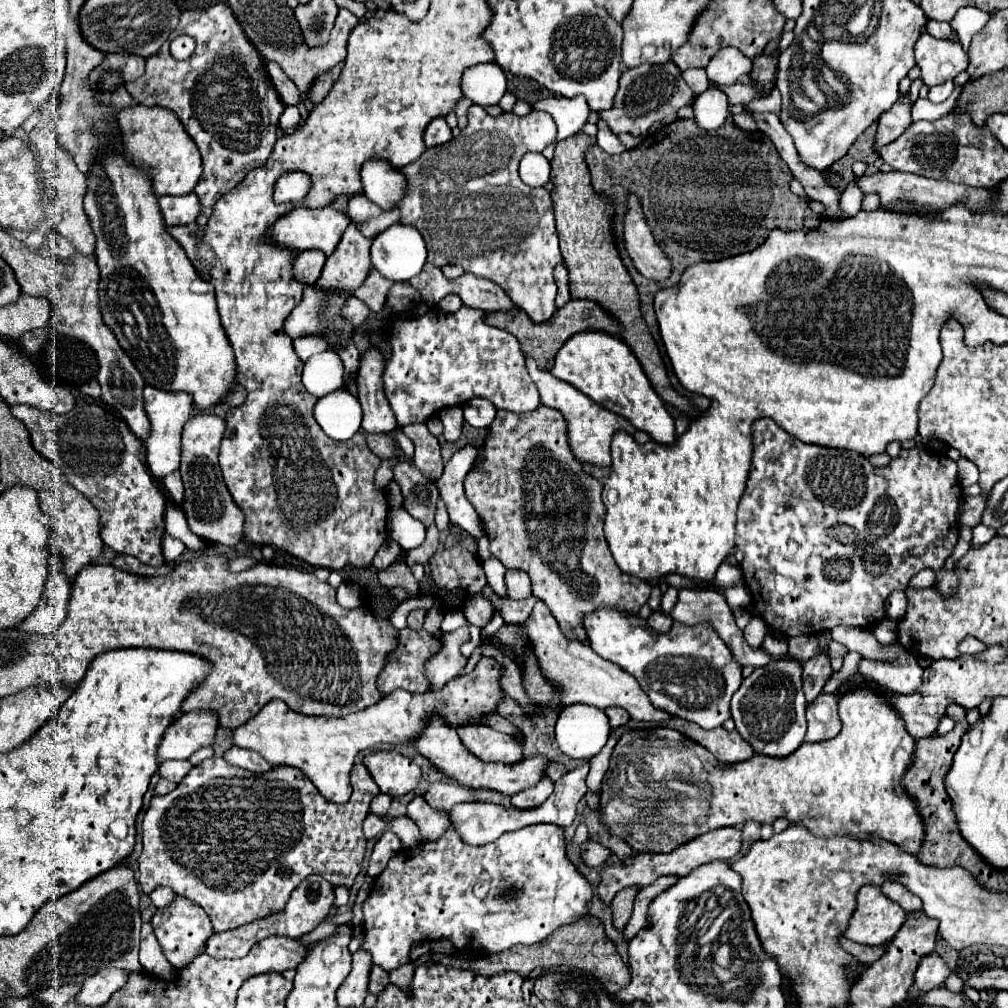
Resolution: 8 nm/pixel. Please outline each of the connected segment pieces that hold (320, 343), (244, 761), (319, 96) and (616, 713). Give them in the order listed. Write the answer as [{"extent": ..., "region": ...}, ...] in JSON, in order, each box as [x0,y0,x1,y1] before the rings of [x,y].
[{"extent":[294,338,328,362],"region":[[[300,338],[300,340],[294,340],[294,350],[298,358],[306,362],[310,356],[328,350],[328,344],[324,342],[324,338]]]},{"extent":[220,746,272,772],"region":[[[230,746],[226,752],[222,752],[220,754],[226,762],[230,762],[230,764],[234,764],[234,766],[240,766],[240,768],[246,768],[246,770],[250,770],[250,772],[266,772],[266,770],[270,770],[272,766],[260,756],[260,754],[256,754],[256,752],[252,752],[252,750],[244,750],[244,748],[240,748],[240,746]]]},{"extent":[306,64,342,104],"region":[[[336,64],[336,66],[334,66],[332,70],[328,70],[326,74],[320,74],[320,76],[314,80],[314,84],[312,84],[312,88],[310,88],[310,92],[308,92],[306,100],[308,100],[308,102],[312,102],[312,104],[322,102],[322,100],[324,100],[324,96],[330,92],[332,84],[336,82],[336,78],[338,78],[340,70],[342,70],[342,64]]]},{"extent":[604,706,630,728],"region":[[[610,706],[610,708],[606,708],[604,712],[606,712],[606,716],[608,716],[608,720],[610,720],[610,726],[612,726],[612,728],[626,724],[626,722],[628,722],[628,718],[630,718],[630,716],[628,716],[622,708],[618,708],[618,706]]]}]

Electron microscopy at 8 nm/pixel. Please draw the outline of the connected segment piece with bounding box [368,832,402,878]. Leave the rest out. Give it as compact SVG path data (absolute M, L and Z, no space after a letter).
M388 832L388 834L384 834L384 836L376 842L374 852L372 852L372 856L370 856L368 876L376 878L376 876L380 874L380 870L384 870L384 868L386 868L388 860L390 860L394 854L398 854L400 850L402 850L402 844L400 844L398 836L394 836L394 834L390 834L390 832Z

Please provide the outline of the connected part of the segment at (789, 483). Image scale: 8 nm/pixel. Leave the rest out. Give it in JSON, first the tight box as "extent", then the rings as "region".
{"extent":[736,418,962,636],"region":[[[758,418],[752,424],[752,466],[746,480],[746,490],[738,504],[738,526],[736,526],[736,546],[744,552],[742,560],[742,572],[744,582],[750,588],[752,602],[758,610],[758,614],[766,620],[766,624],[774,630],[780,630],[784,636],[798,636],[798,634],[818,634],[826,628],[834,626],[858,626],[858,628],[870,628],[880,618],[884,618],[884,600],[894,590],[904,590],[914,574],[918,574],[922,568],[934,568],[938,572],[938,588],[942,594],[950,594],[958,586],[958,578],[954,572],[942,572],[942,566],[946,558],[952,554],[956,540],[958,540],[958,508],[962,500],[962,486],[958,482],[958,466],[956,462],[944,454],[944,452],[930,452],[926,448],[912,448],[902,450],[898,458],[894,458],[884,468],[874,468],[868,458],[848,452],[848,450],[834,450],[834,448],[820,448],[816,444],[804,444],[790,436],[786,430],[782,430],[776,422],[770,418]]]}

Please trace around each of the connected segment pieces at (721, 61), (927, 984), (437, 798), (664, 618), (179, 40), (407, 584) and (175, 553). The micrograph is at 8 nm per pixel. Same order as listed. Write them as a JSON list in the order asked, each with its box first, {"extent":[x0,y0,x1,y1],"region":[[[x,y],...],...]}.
[{"extent":[706,48,752,86],"region":[[[724,48],[714,54],[710,64],[706,66],[706,74],[710,84],[716,86],[732,86],[740,80],[740,76],[746,76],[752,72],[752,60],[746,58],[736,48]]]},{"extent":[914,952,950,994],"region":[[[932,952],[932,954],[926,954],[920,962],[918,962],[918,968],[914,972],[914,986],[926,994],[928,990],[932,988],[938,988],[944,984],[944,980],[950,976],[950,968],[948,964],[944,962],[944,958],[938,954],[938,952]]]},{"extent":[424,784,474,810],"region":[[[432,784],[426,792],[424,792],[424,798],[430,806],[438,806],[438,808],[444,808],[444,810],[452,810],[452,806],[456,802],[470,802],[474,800],[474,794],[472,790],[464,788],[464,786],[452,786],[452,784]]]},{"extent":[648,612,672,634],"region":[[[652,612],[652,614],[648,616],[648,624],[650,624],[656,632],[666,634],[666,632],[670,630],[670,626],[672,626],[672,618],[670,618],[668,614],[664,614],[664,612]]]},{"extent":[170,35,196,60],"region":[[[187,35],[176,36],[170,44],[170,53],[176,60],[188,60],[196,50],[195,40]]]},{"extent":[380,562,418,596],"region":[[[406,562],[394,566],[394,570],[382,570],[380,572],[380,582],[386,588],[404,588],[410,596],[418,596],[418,582],[412,576],[412,570],[406,566]]]},{"extent":[162,534,184,560],"region":[[[164,534],[164,542],[162,542],[162,550],[164,550],[164,556],[166,556],[166,560],[176,560],[182,552],[184,552],[184,544],[178,540],[178,538],[174,538],[169,534]]]}]

